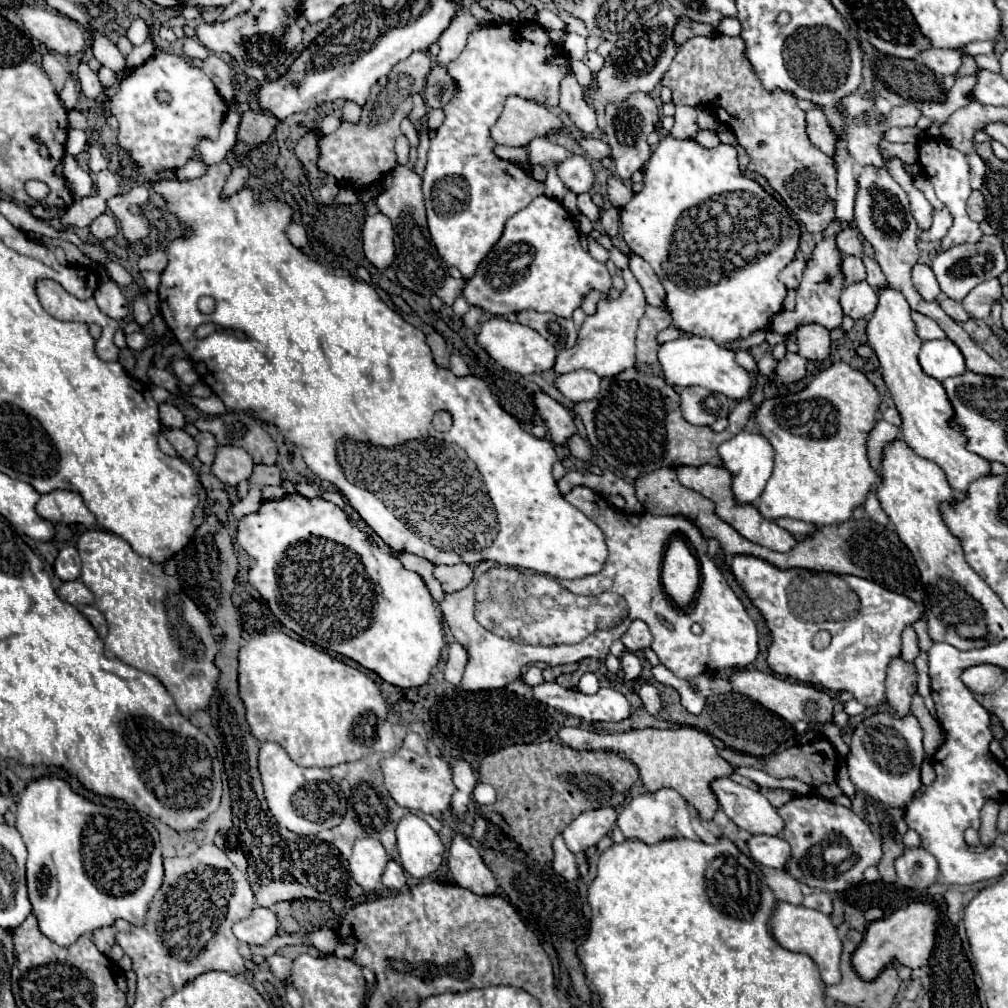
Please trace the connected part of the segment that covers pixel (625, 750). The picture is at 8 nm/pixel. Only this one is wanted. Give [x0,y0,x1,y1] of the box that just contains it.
[558,726,732,820]

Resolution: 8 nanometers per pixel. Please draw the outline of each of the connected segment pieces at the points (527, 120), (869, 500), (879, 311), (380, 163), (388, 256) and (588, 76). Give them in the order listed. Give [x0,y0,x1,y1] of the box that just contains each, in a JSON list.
[[490,96,562,146],[864,492,888,524],[866,286,990,494],[318,52,432,188],[362,212,394,270],[572,62,592,88]]

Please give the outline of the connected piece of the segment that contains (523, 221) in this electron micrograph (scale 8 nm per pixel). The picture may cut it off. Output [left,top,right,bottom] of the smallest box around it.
[462,194,612,318]

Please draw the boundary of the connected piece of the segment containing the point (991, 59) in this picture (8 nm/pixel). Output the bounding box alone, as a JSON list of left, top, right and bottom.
[976,56,1000,72]

